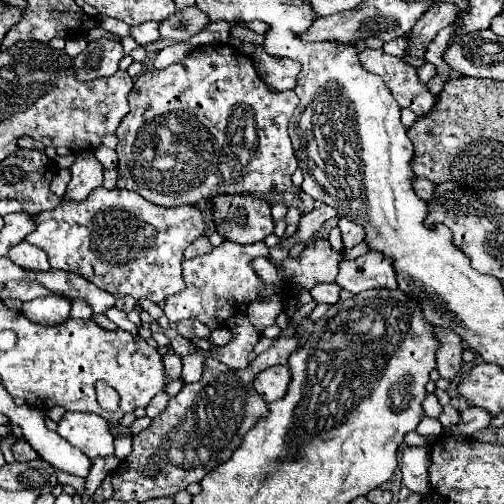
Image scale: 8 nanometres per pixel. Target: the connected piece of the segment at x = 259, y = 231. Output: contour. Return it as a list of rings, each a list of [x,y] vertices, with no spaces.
[[[221,194],[215,198],[219,234],[237,244],[263,242],[273,234],[271,206],[257,198]]]

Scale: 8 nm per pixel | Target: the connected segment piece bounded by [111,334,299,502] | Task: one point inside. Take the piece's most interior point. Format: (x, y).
(204, 424)

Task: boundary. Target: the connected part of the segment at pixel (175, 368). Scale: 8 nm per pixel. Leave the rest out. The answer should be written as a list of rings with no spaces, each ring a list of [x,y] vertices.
[[[165,354],[163,360],[165,360],[165,372],[173,372],[173,376],[181,374],[181,368],[183,368],[181,356],[177,356],[177,354]]]

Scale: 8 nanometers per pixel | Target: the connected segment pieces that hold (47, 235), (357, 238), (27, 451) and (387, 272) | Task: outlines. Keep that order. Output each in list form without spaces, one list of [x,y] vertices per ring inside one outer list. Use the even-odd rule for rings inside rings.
[[[103,186],[95,188],[89,194],[89,198],[83,200],[81,204],[61,204],[59,208],[51,212],[37,214],[35,222],[37,222],[35,232],[31,232],[25,240],[47,252],[51,268],[81,274],[93,284],[97,284],[99,288],[105,288],[107,292],[113,292],[119,298],[123,298],[125,294],[131,294],[133,298],[149,298],[153,302],[165,300],[167,296],[177,294],[185,288],[185,282],[181,276],[183,252],[199,236],[207,234],[205,214],[193,204],[165,208],[165,206],[145,200],[137,192],[131,192],[125,188],[107,190]],[[121,232],[125,234],[123,240],[119,240]]]
[[[345,218],[339,220],[339,230],[341,230],[341,236],[343,236],[345,248],[353,248],[353,246],[361,244],[363,238],[365,238],[363,228],[359,224],[351,222],[351,220],[345,220]]]
[[[19,440],[15,446],[13,446],[13,456],[17,462],[31,462],[37,458],[37,452],[33,450],[33,446],[29,446],[29,442],[25,440]]]
[[[367,252],[355,260],[339,262],[339,274],[335,280],[343,290],[359,294],[365,290],[395,290],[395,270],[391,260],[379,252]]]

